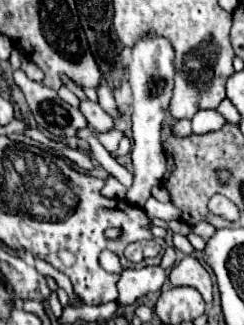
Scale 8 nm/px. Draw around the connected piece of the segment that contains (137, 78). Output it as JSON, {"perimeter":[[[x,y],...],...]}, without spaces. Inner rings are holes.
{"perimeter":[[[141,37],[131,53],[129,83],[133,89],[133,187],[127,191],[127,201],[143,207],[151,197],[151,187],[161,185],[165,175],[165,151],[161,145],[161,127],[173,93],[173,49],[163,37]]]}

